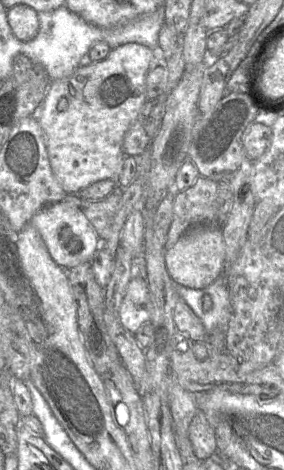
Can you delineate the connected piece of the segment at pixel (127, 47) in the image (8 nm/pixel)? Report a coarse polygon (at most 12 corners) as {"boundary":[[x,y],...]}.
{"boundary":[[154,51],[85,58],[36,118],[67,194],[116,179]]}

